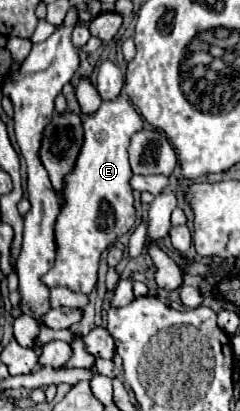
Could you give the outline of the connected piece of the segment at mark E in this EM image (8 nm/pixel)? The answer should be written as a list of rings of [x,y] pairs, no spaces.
[[[119,96],[117,100],[103,102],[103,106],[97,110],[97,114],[89,116],[83,122],[85,130],[85,140],[83,148],[79,152],[79,158],[75,162],[75,168],[65,176],[65,186],[63,186],[63,208],[61,214],[57,216],[55,222],[55,240],[57,240],[57,260],[55,266],[41,278],[47,288],[69,288],[71,292],[81,292],[81,294],[91,294],[97,286],[97,274],[99,274],[99,258],[101,252],[105,252],[115,240],[119,240],[123,234],[127,234],[137,218],[135,206],[133,206],[133,190],[131,190],[131,166],[127,160],[127,146],[129,138],[143,128],[143,120],[133,108],[129,100]]]

